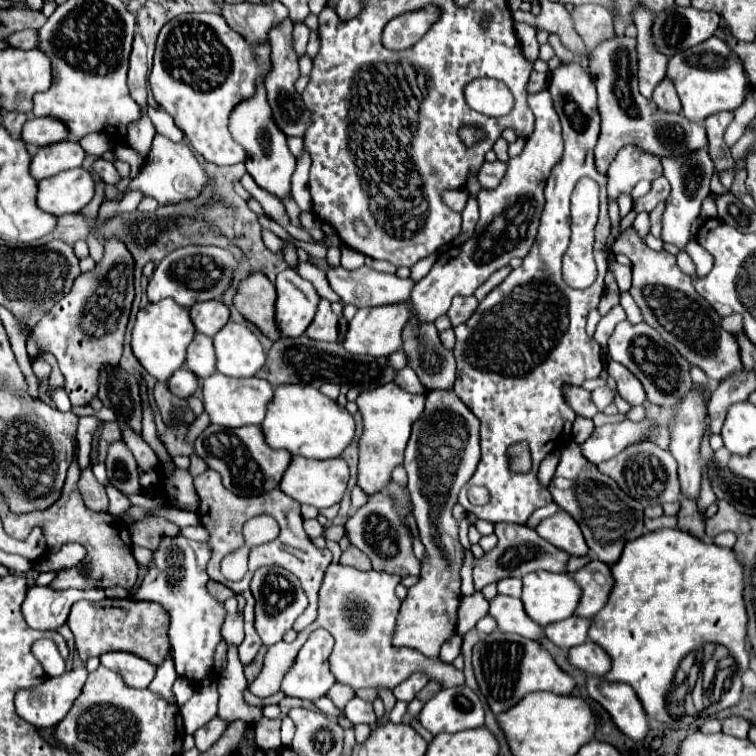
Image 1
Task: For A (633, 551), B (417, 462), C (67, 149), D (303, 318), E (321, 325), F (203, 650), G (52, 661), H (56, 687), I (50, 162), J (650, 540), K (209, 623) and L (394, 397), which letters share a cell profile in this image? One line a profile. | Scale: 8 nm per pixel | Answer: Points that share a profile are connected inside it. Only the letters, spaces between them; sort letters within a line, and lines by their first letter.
A J
B
C I
D
E
F K
G
H
L

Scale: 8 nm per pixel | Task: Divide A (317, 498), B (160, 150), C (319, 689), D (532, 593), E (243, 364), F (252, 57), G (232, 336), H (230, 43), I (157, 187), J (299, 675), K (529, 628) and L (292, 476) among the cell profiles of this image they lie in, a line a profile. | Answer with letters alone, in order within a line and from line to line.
A L
B I
C J
D
E G
F H
K

